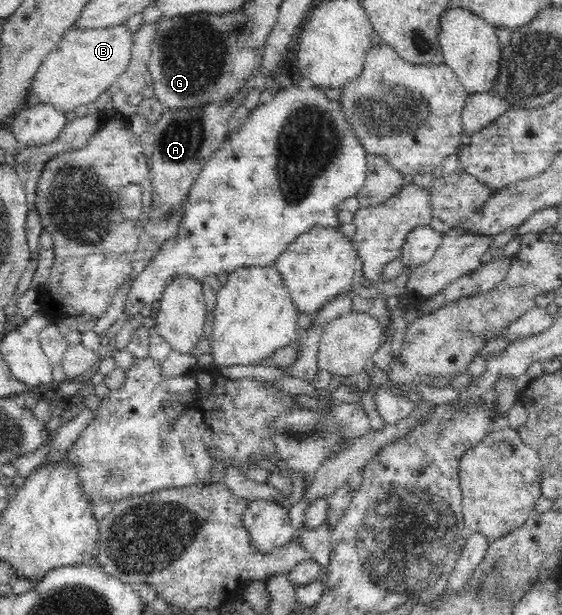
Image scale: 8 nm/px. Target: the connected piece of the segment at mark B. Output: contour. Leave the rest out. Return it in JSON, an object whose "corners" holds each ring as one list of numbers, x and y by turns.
{"corners":[[125,23,104,29,76,29,62,35,62,42,46,56,36,72,30,91,32,102,53,105,58,111,74,111,81,105,96,102,108,88,117,85,130,64,134,34]]}

